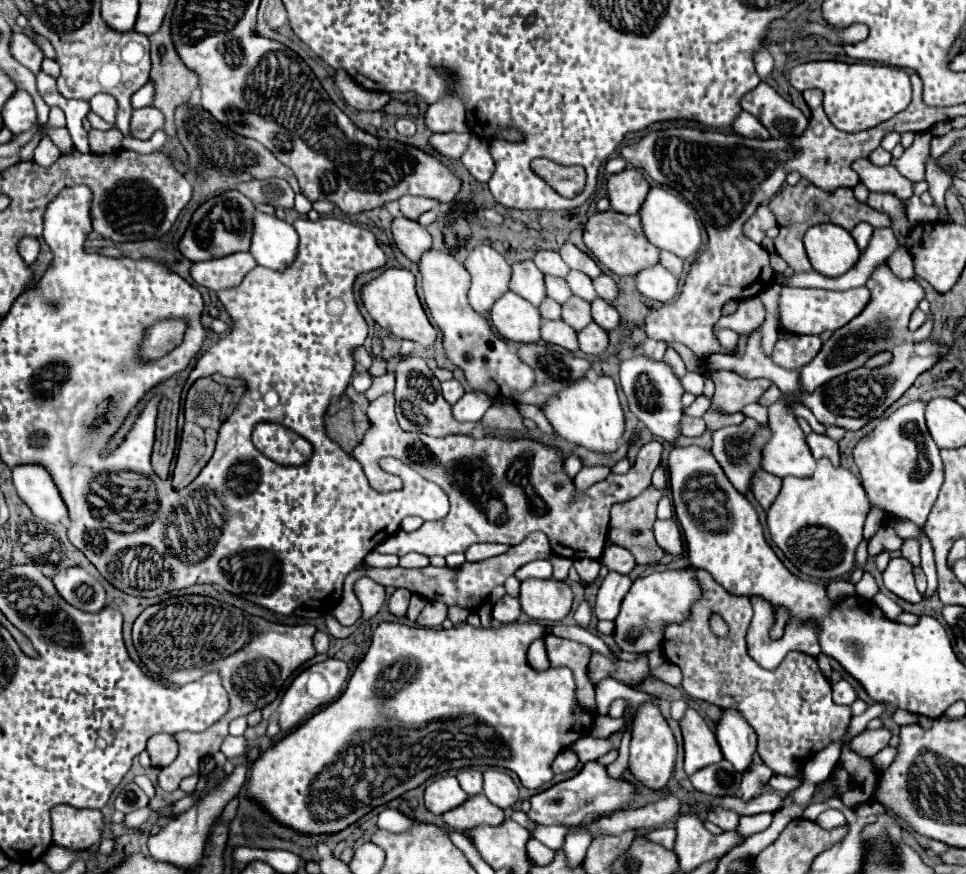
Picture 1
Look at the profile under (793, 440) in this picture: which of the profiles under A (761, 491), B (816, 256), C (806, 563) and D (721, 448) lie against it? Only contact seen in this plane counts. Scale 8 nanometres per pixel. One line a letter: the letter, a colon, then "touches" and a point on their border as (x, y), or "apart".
A: touches (771, 473)
B: apart
C: touches (802, 477)
D: touches (763, 445)

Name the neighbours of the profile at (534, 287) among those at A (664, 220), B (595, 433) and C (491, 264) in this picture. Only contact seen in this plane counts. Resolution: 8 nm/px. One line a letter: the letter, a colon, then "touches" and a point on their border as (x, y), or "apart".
A: apart
B: apart
C: touches (509, 278)

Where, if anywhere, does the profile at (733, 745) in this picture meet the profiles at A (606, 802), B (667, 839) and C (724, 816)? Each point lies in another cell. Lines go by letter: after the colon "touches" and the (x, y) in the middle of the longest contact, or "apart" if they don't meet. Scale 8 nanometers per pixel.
A: apart
B: apart
C: apart

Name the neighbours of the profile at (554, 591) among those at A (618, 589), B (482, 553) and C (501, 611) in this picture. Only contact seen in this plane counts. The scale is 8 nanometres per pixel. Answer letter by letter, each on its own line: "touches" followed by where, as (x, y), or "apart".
A: apart
B: apart
C: touches (520, 604)

